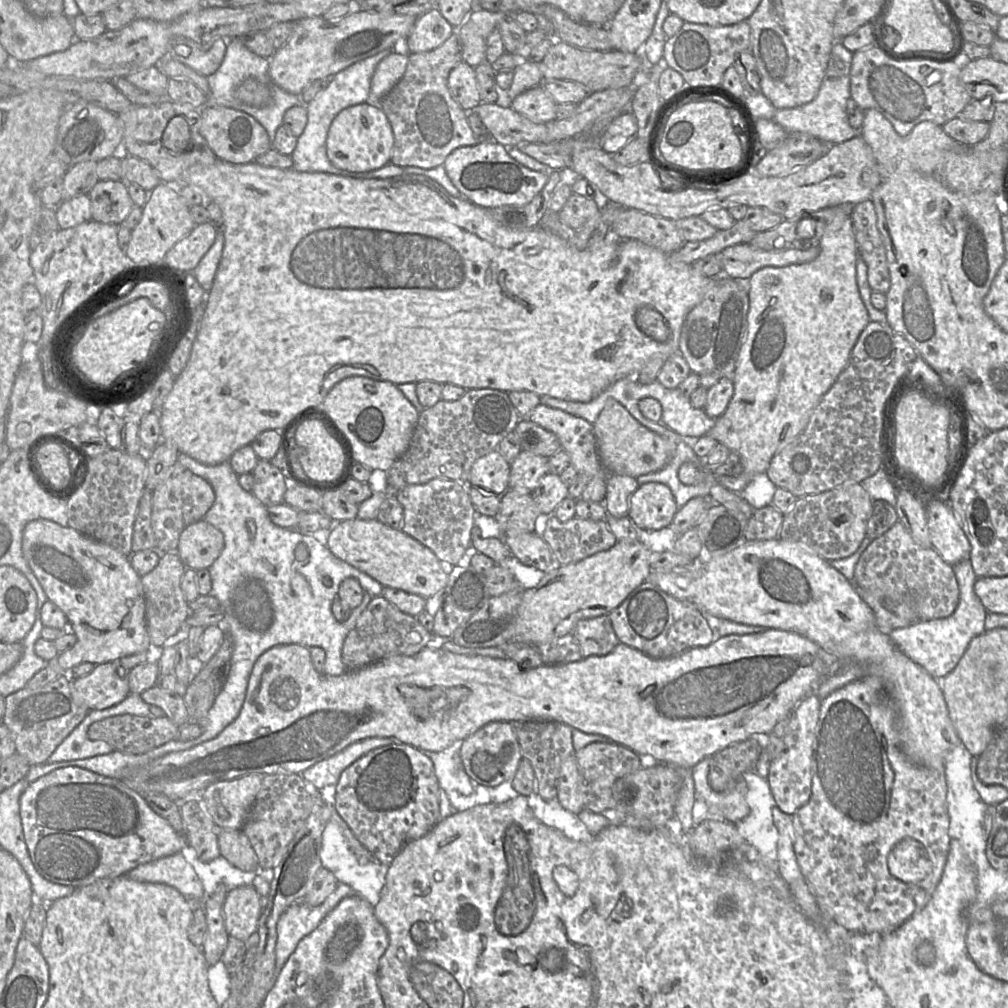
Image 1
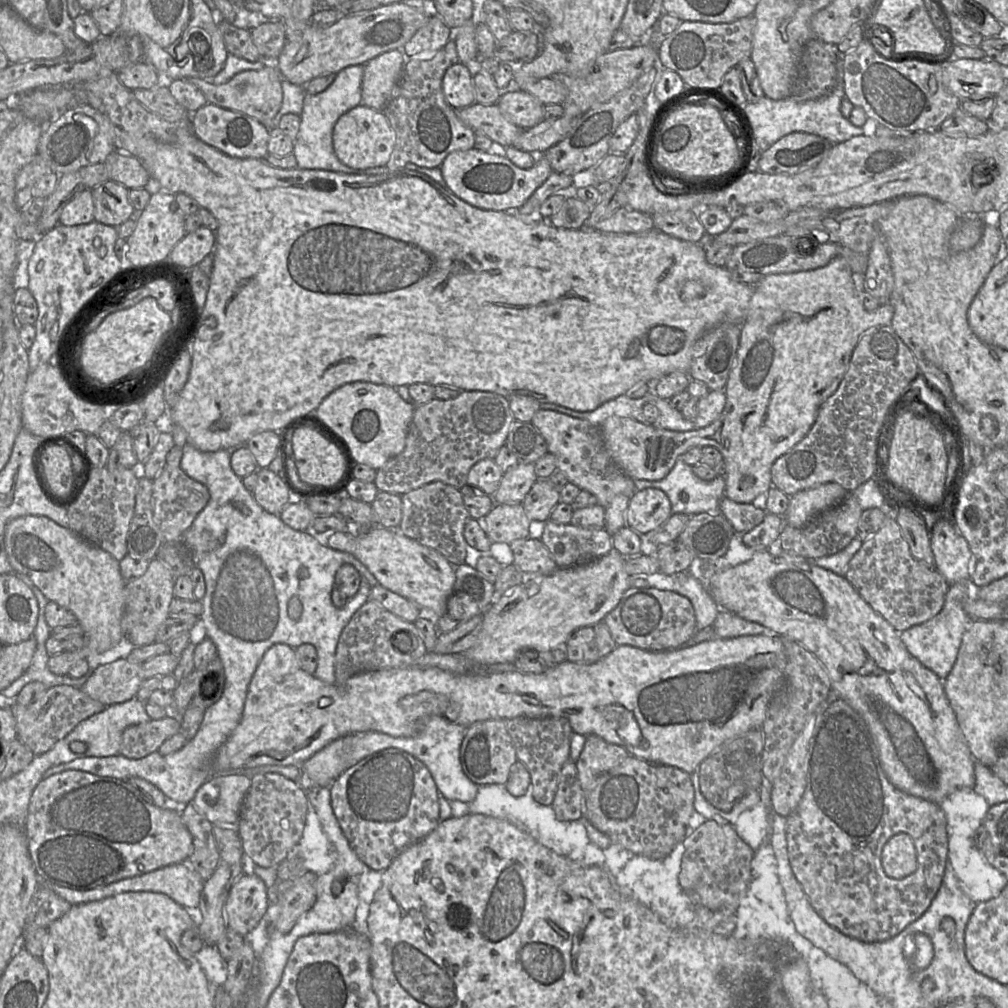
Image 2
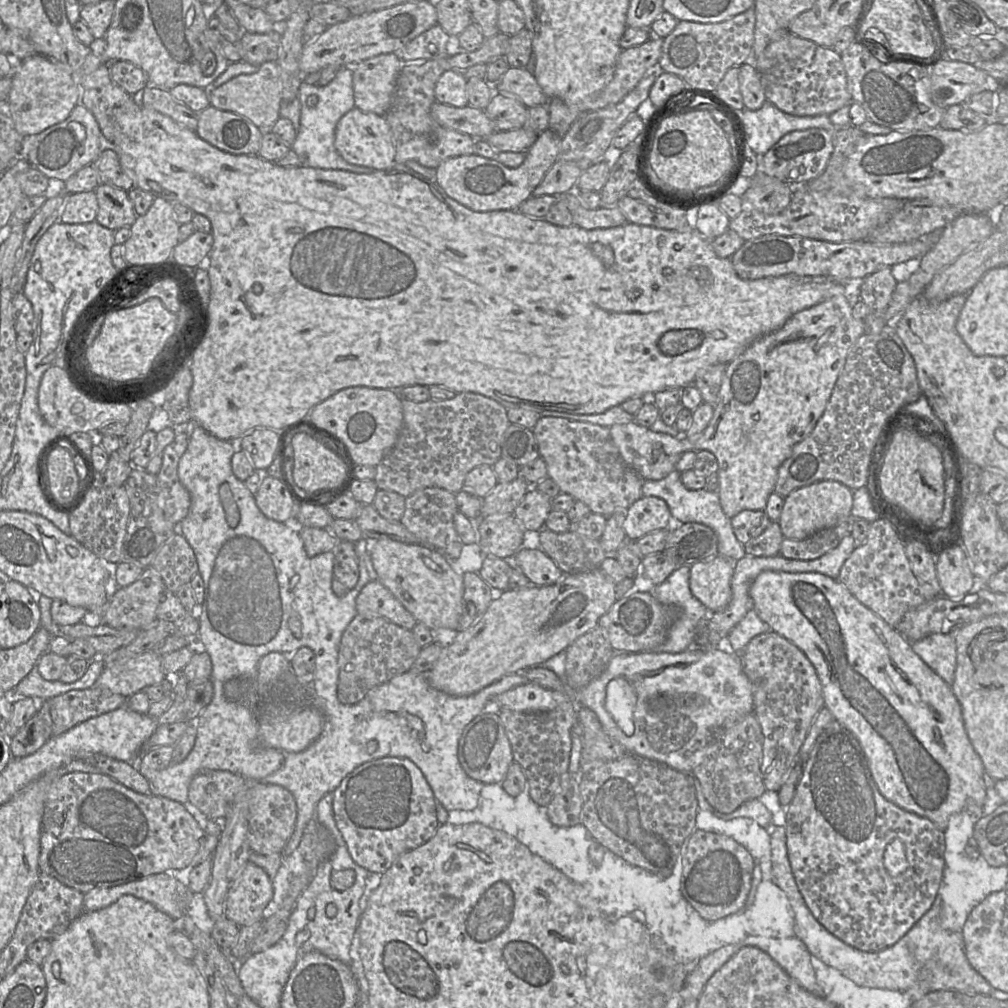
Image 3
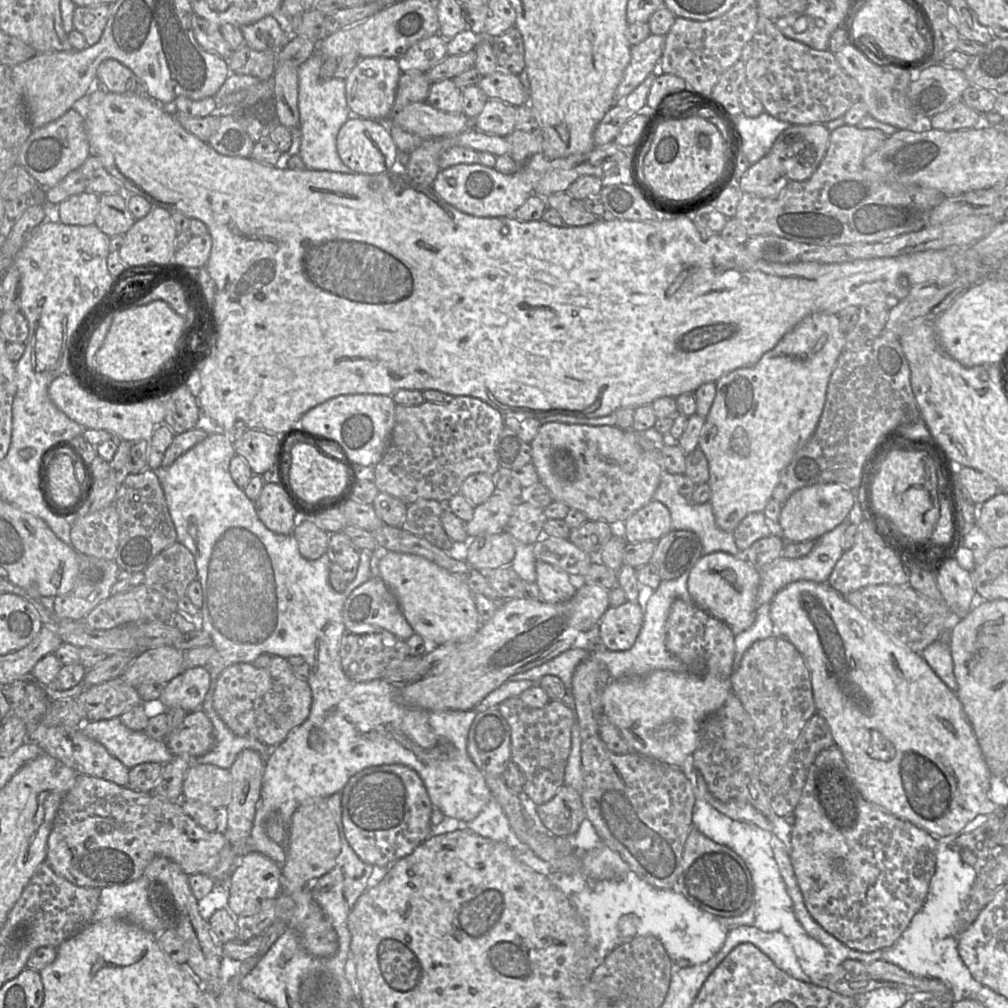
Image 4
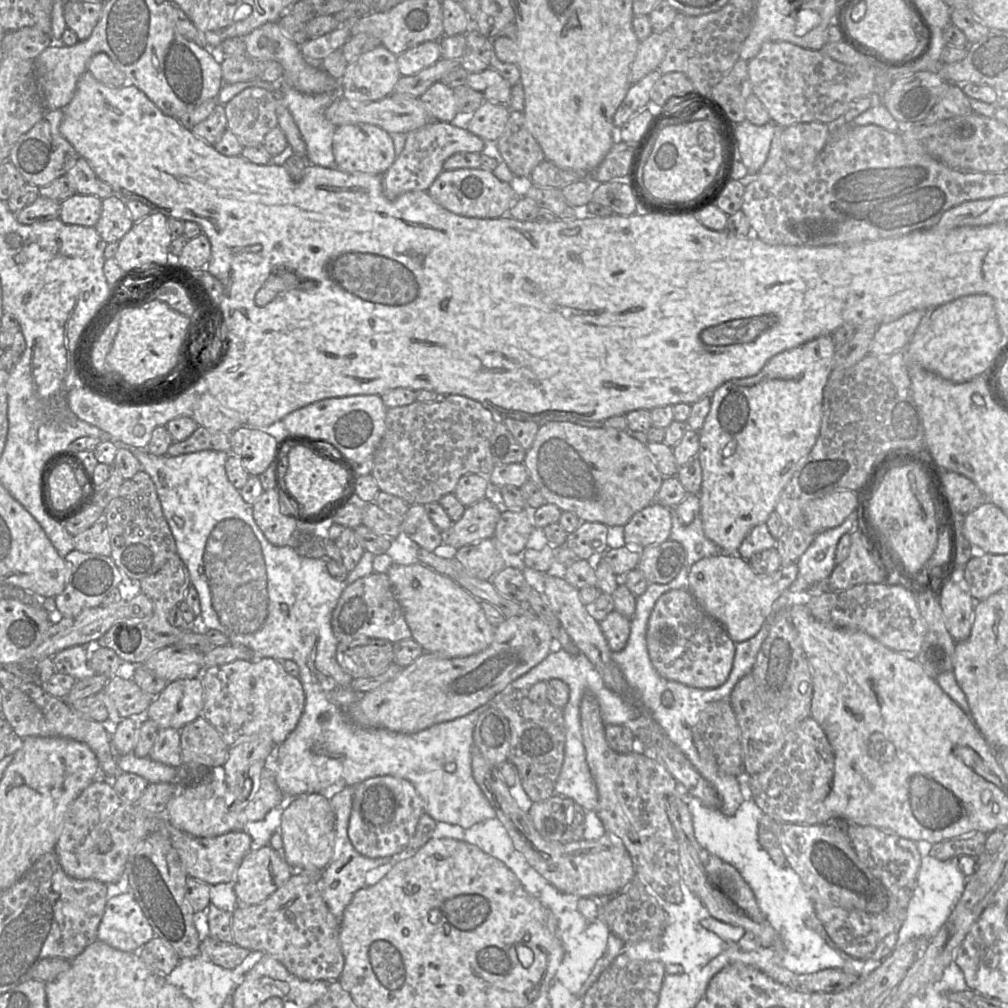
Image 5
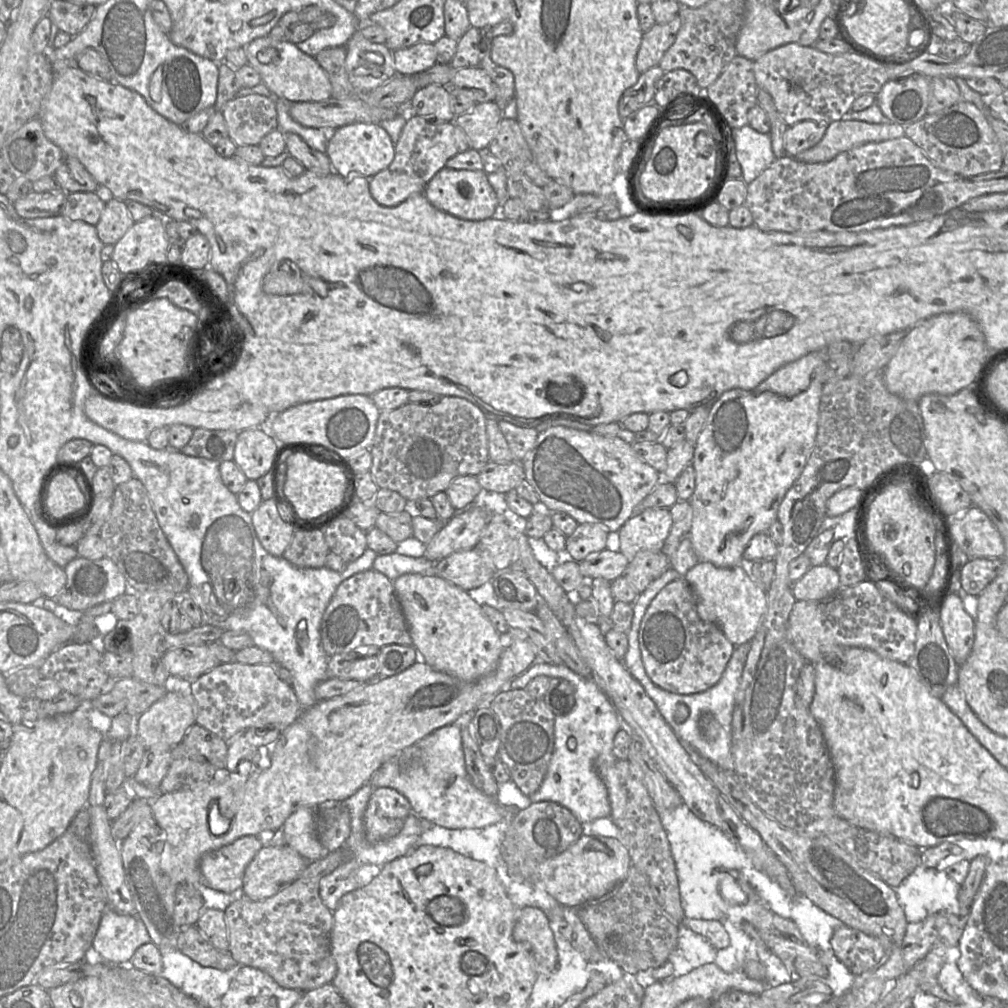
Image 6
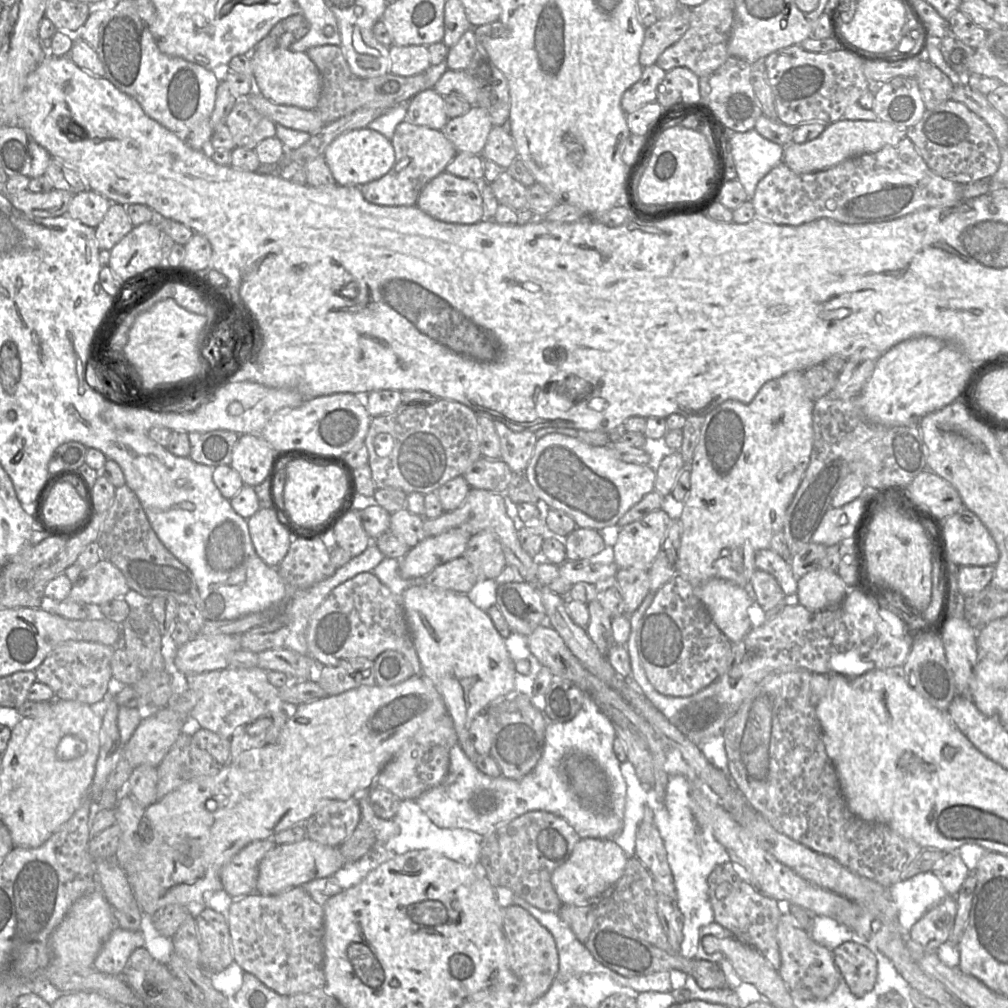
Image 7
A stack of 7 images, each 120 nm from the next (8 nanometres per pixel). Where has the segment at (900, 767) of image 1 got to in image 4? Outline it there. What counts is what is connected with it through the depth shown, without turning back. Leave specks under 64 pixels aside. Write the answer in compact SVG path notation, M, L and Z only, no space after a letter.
M837 745L816 756L793 811L790 859L805 906L824 930L861 952L893 946L925 903L936 870L937 848L938 838L862 796Z

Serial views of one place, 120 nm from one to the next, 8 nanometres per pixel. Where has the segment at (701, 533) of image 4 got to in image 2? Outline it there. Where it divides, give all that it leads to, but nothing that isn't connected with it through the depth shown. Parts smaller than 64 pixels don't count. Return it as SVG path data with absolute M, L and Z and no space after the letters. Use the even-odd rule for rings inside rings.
M683 455L677 459L674 467L663 479L657 481L633 479L633 481L636 490L657 488L664 491L670 500L672 514L683 513L690 516L700 513L709 513L711 515L722 514L720 509L720 500L725 496L725 476L717 476L710 481L700 479L694 474L693 466L685 463ZM683 492L688 495L687 502L682 502L680 500L679 496Z

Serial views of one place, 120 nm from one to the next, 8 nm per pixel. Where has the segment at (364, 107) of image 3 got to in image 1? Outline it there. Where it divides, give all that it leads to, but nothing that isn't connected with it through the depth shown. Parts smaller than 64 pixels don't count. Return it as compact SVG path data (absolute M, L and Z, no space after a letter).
M392 52L377 65L371 80L370 101L378 103L403 77L408 56Z

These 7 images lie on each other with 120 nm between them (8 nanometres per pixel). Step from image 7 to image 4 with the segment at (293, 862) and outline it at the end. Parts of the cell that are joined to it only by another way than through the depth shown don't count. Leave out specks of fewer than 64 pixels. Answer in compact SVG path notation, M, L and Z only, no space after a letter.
M253 850L245 852L228 877L229 898L226 909L235 917L255 913L265 900L274 898L280 893L281 867L259 852Z

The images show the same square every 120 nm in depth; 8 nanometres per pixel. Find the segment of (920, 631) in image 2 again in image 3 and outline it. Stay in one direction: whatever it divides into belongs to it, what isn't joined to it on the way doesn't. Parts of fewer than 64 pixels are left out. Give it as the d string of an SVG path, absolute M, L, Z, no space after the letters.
M955 632L934 633L911 642L913 651L949 686L956 669Z

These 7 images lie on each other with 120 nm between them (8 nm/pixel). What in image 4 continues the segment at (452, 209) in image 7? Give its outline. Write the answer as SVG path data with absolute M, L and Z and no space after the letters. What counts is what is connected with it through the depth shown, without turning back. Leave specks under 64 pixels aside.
M543 152L537 153L520 165L518 171L513 174L503 174L494 167L480 163L461 163L440 170L431 187L443 201L466 214L476 217L515 215L515 211L534 193L551 161Z

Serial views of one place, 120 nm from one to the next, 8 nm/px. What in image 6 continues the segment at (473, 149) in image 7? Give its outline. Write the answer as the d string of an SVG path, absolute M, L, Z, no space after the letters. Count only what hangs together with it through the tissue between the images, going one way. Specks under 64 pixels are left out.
M490 101L476 103L470 111L456 116L454 123L467 135L470 148L478 151L489 147L502 118L503 111Z

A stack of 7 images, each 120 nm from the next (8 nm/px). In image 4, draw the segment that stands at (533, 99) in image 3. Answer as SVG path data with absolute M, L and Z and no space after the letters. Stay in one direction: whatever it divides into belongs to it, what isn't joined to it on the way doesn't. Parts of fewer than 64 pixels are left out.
M498 69L483 76L477 84L488 98L499 98L515 107L528 103L528 93L523 87L519 75Z

